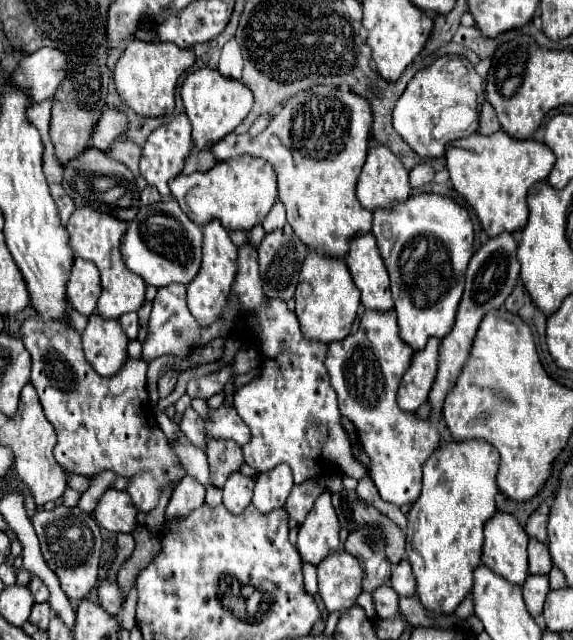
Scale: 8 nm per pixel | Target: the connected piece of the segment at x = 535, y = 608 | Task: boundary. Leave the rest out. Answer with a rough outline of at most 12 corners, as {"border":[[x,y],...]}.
{"border":[[529,575],[523,597],[533,617],[541,615],[549,593],[547,575]]}

